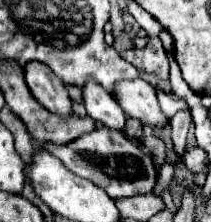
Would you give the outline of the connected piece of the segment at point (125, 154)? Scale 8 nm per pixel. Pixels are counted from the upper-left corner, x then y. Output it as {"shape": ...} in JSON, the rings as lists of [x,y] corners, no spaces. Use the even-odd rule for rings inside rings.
{"shape":[[[106,126],[92,130],[90,134],[84,134],[66,146],[48,144],[46,150],[56,158],[60,158],[62,164],[76,176],[92,180],[94,184],[104,188],[110,198],[130,198],[136,194],[152,194],[160,174],[158,166],[154,166],[152,156],[144,154],[122,132],[110,130]]]}

